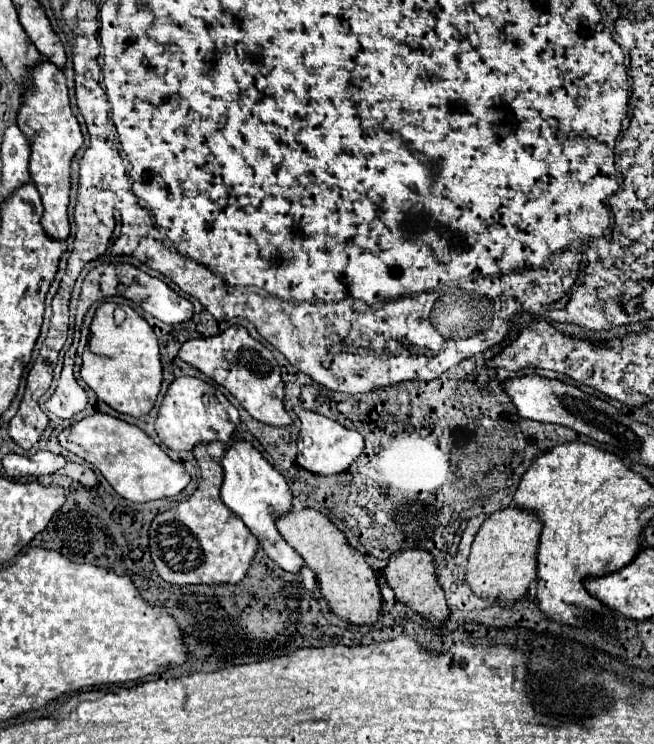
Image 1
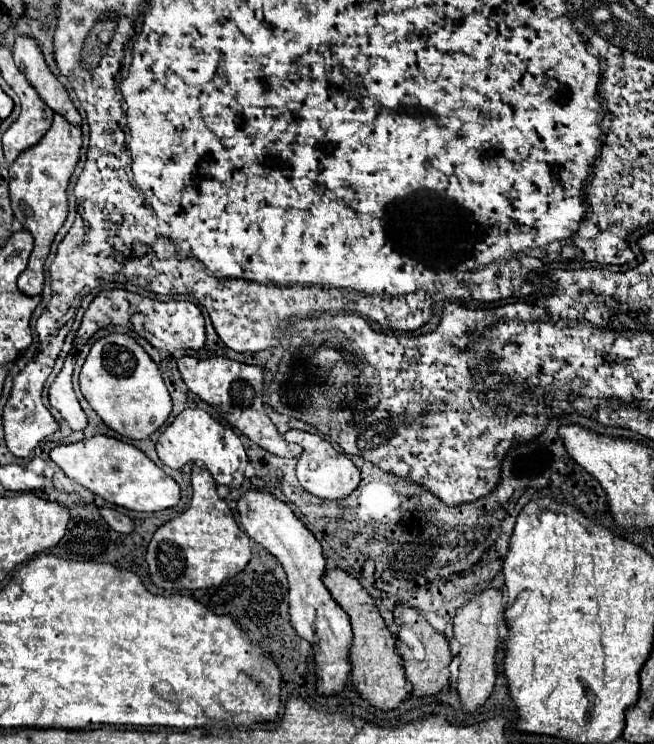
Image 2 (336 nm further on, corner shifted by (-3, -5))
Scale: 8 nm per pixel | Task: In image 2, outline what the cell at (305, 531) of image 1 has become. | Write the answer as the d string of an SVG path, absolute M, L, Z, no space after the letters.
M327 569L325 587L329 589L329 593L337 601L337 605L351 617L353 635L355 635L353 645L351 645L353 687L369 705L373 705L381 711L399 707L409 695L405 669L403 669L403 661L395 653L395 637L391 635L383 617L379 615L379 609L375 607L373 597L359 585L357 579L353 579L351 575L347 575L341 569Z

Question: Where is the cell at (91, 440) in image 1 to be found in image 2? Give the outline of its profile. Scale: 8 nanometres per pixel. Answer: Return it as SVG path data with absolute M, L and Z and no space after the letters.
M95 435L79 443L59 445L51 451L49 457L63 469L69 479L77 481L91 493L103 497L105 501L117 507L141 513L155 513L175 507L179 503L179 485L163 469L159 469L143 451L119 439Z

